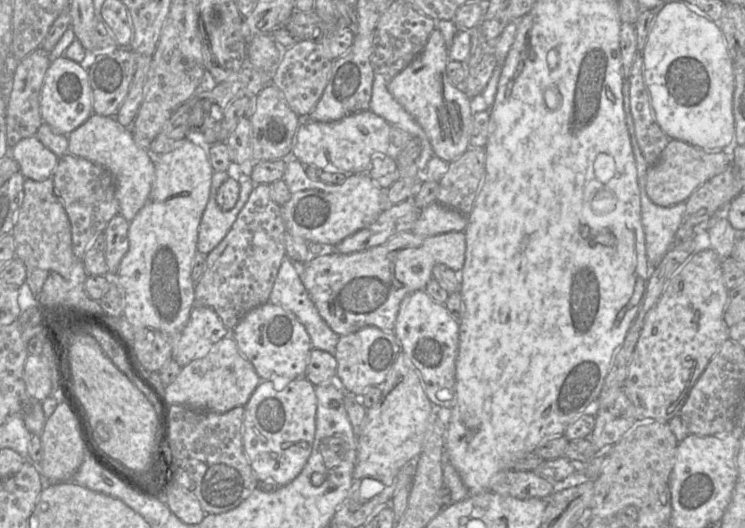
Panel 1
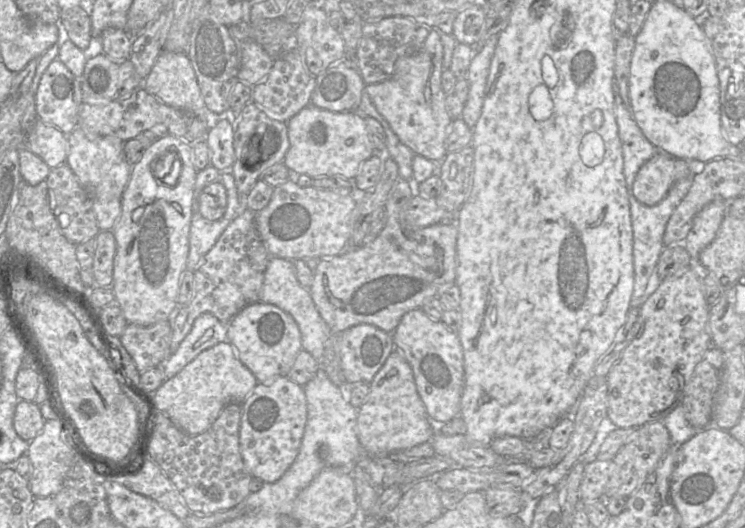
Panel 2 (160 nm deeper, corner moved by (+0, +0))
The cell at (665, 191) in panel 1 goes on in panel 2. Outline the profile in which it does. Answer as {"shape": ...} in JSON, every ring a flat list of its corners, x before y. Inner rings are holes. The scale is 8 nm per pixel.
{"shape":[[658,152,643,164,636,174,633,194,643,205,654,206,667,195,675,182,691,177,694,170,700,166]]}

